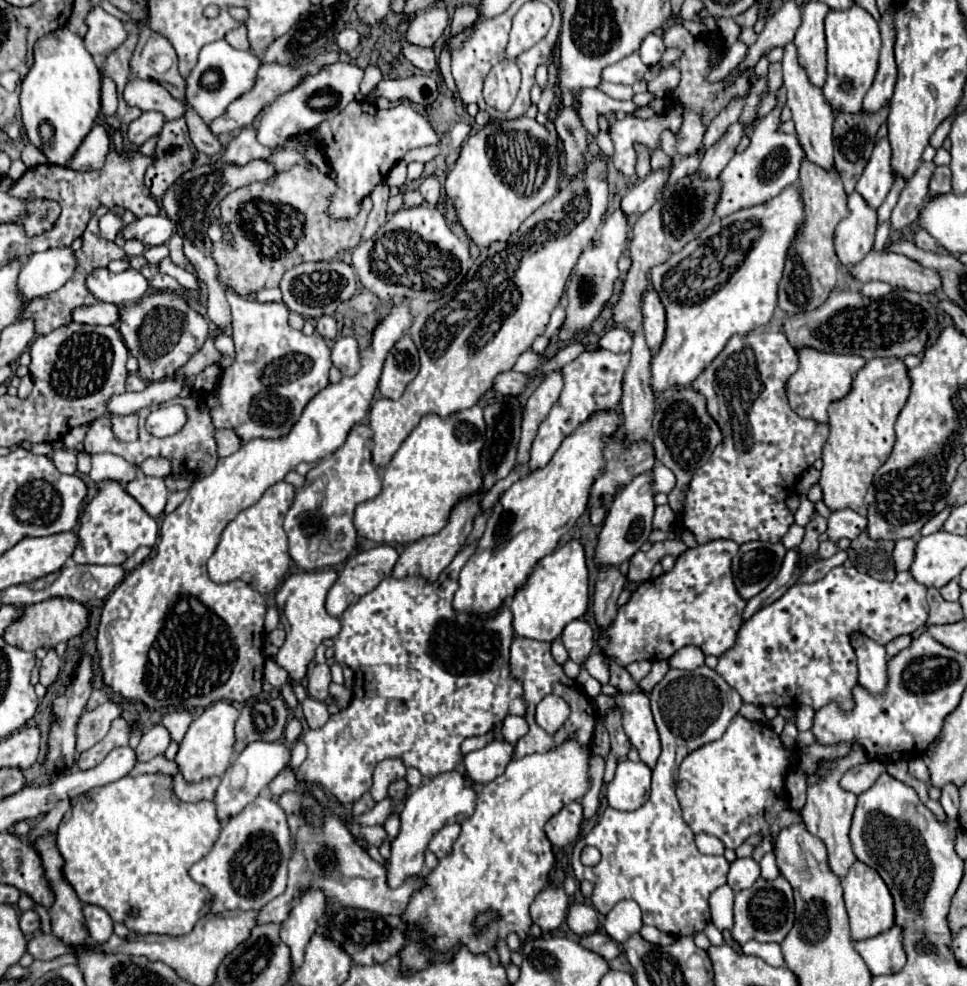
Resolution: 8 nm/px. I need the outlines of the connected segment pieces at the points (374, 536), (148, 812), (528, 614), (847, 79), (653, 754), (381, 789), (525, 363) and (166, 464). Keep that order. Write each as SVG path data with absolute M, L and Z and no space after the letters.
M478 405L448 417L424 415L384 467L382 491L356 507L354 527L358 535L376 543L412 543L438 533L446 525L450 509L482 485L480 449L484 433L486 423Z
M126 775L76 799L58 826L58 849L66 861L64 877L74 887L82 903L100 905L112 921L126 923L136 933L190 933L200 917L210 911L212 895L204 885L190 879L188 869L210 853L222 823L216 817L214 801L184 803L172 791L172 775Z
M576 539L542 557L534 565L526 583L514 593L510 601L516 635L536 641L558 639L570 621L584 615L586 607L588 607L588 569L584 547Z
M852 5L848 11L830 11L826 17L826 43L828 43L828 79L822 91L830 101L832 109L858 113L862 109L862 99L870 89L878 69L878 55L882 47L878 23L868 11L864 11L858 5Z
M618 691L614 697L600 693L592 699L592 705L600 715L604 713L604 709L610 709L610 707L620 709L622 725L632 747L638 751L640 759L650 769L654 769L660 757L660 739L658 739L658 731L652 719L648 697L644 693L620 693Z
M398 757L392 759L384 759L376 765L374 769L374 785L370 787L370 795L372 799L378 803L382 799L386 799L388 793L388 785L396 779L402 779L406 775L406 767Z
M532 350L526 351L517 359L512 370L530 374L540 366L543 360L543 356L533 352Z
M150 457L140 465L140 471L150 477L168 477L170 475L170 461L164 457L158 457L158 459Z

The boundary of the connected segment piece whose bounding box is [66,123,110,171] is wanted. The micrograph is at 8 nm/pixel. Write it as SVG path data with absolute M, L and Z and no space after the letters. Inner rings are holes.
M96 123L88 137L80 143L80 149L72 155L72 161L68 161L66 167L76 169L76 171L90 171L90 169L100 169L104 165L104 159L110 151L110 137L106 133L106 127Z

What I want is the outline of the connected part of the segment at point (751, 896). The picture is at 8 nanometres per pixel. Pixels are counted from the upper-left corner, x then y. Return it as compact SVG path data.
M778 875L776 879L758 879L752 887L742 889L734 897L734 929L732 937L744 945L750 939L756 939L760 943L776 941L782 943L788 931L794 925L794 899L792 899L792 887L790 883Z

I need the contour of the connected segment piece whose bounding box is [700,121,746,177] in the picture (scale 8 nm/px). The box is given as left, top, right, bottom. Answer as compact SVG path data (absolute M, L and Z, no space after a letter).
M736 121L728 127L728 131L712 147L706 149L706 155L700 163L700 175L702 177L718 177L720 175L720 171L736 155L736 145L744 137L744 131L746 131L746 125Z

